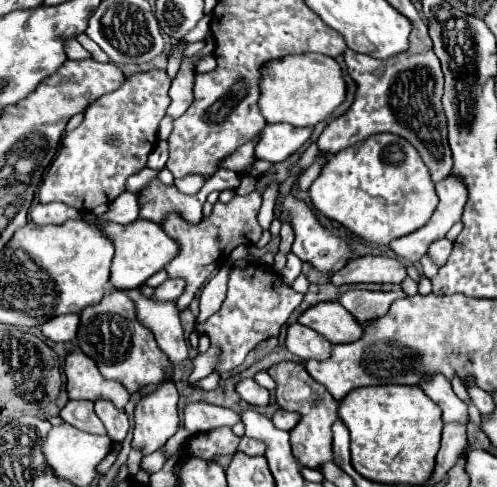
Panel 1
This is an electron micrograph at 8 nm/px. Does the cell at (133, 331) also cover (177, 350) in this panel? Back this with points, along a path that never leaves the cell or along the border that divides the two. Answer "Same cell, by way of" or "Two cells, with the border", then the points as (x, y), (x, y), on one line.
Two cells, with the border (124, 291), (128, 299), (132, 300), (136, 319), (145, 328), (148, 328), (148, 331), (152, 332), (158, 347), (169, 357), (169, 360), (175, 366)

